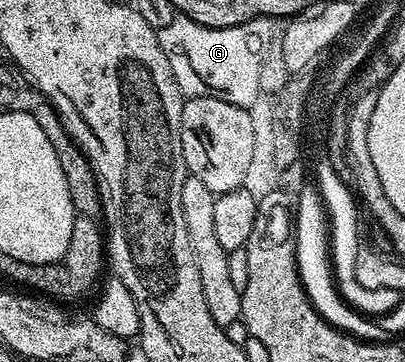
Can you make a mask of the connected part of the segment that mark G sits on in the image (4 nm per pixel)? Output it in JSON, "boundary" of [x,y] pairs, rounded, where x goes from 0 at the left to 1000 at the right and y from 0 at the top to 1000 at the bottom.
{"boundary":[[[435,44],[390,83],[395,133],[415,155],[425,210],[459,271],[531,271],[563,287],[627,298],[649,268],[642,188],[662,135],[644,58],[588,72],[506,72],[457,44]]]}

